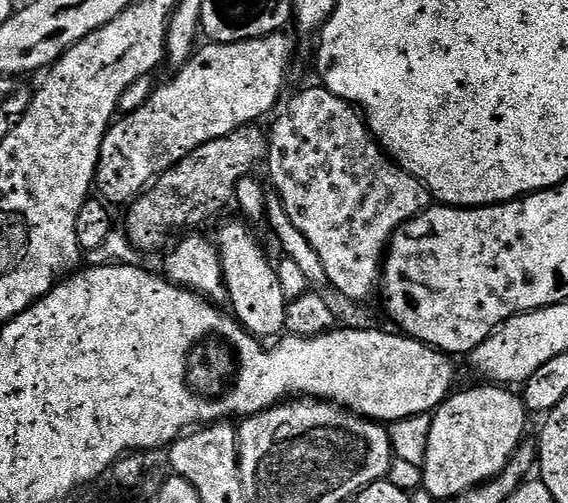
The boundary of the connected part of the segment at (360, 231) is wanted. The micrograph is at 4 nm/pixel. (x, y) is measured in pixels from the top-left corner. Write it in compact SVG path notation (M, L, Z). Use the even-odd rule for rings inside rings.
M323 86L317 88L305 88L298 96L293 96L289 100L289 105L285 109L280 109L281 117L273 124L273 132L268 133L269 138L269 154L267 157L267 165L269 164L269 176L273 179L271 184L272 191L277 192L281 196L283 206L287 210L287 214L291 214L291 222L295 222L295 226L299 226L303 238L307 238L307 242L311 242L311 246L315 246L315 254L319 254L319 259L323 262L323 270L327 270L327 278L331 278L334 286L340 290L351 302L357 300L365 300L369 295L374 295L375 289L379 284L379 277L383 269L383 257L386 255L389 247L389 241L393 239L393 235L398 232L408 220L414 220L415 217L431 204L431 193L425 185L420 184L410 172L404 172L397 164L396 160L390 158L385 149L381 147L373 138L372 132L369 131L369 125L362 113L358 111L349 101L339 98L335 94L331 94Z

